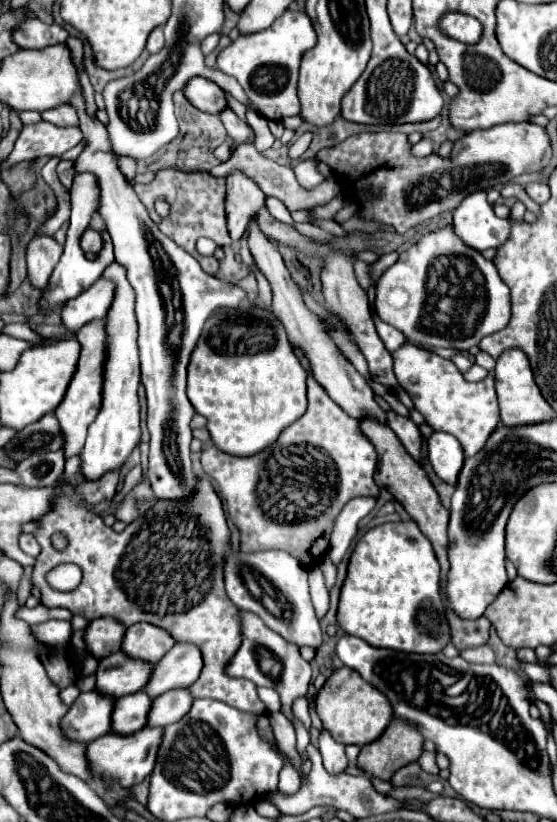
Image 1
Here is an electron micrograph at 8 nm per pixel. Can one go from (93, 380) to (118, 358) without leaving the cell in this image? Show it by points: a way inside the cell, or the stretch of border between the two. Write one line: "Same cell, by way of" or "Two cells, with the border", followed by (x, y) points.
Two cells, with the border (79, 455), (85, 445), (89, 426), (99, 415), (102, 406), (104, 367), (108, 361), (108, 331), (105, 317)

